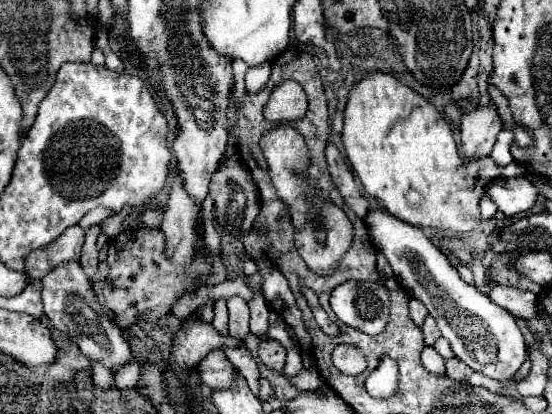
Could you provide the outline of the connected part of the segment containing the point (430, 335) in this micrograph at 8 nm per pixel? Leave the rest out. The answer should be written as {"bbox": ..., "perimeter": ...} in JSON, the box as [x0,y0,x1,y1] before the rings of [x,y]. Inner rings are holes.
{"bbox":[422,315,440,345],"perimeter":[[[428,315],[424,325],[422,325],[422,331],[424,331],[424,339],[426,339],[426,345],[434,345],[438,339],[440,339],[440,329],[436,327],[436,321]]]}

